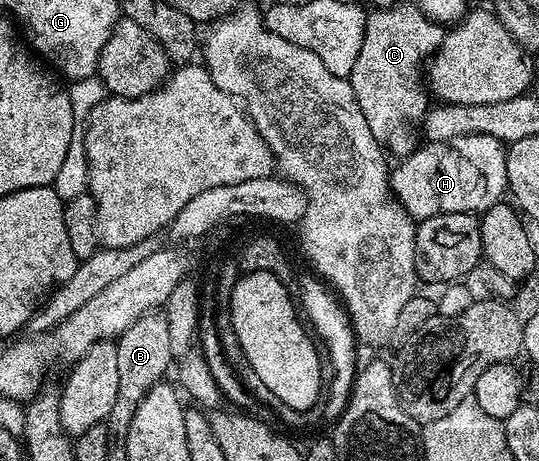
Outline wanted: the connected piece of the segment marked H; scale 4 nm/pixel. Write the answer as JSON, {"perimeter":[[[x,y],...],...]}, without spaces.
{"perimeter":[[[473,134],[452,140],[432,140],[424,145],[416,152],[408,151],[402,157],[404,160],[389,172],[391,191],[412,220],[418,222],[439,212],[482,214],[504,199],[508,187],[507,148],[503,141]]]}

